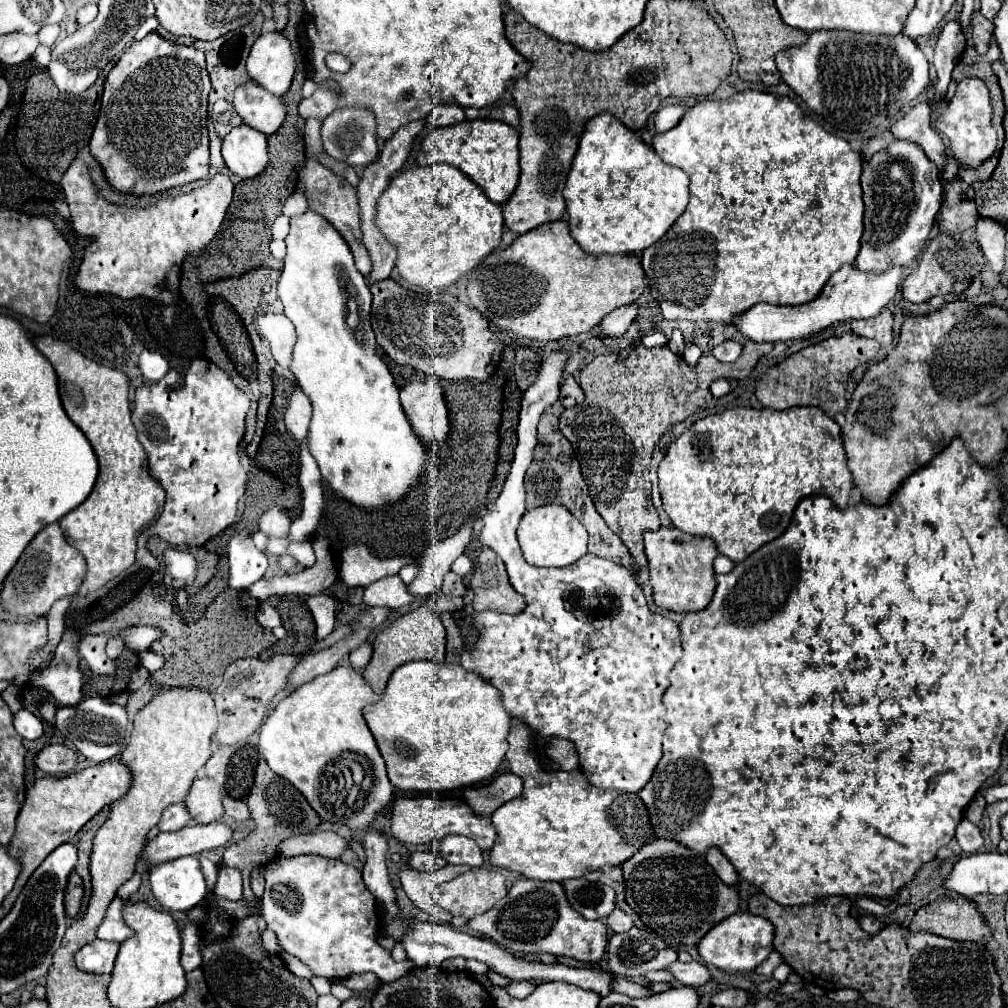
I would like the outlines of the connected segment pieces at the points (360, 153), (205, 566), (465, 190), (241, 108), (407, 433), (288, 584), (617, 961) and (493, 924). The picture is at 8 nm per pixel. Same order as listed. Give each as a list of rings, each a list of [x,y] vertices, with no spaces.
[[[338,109],[322,123],[324,151],[330,157],[334,157],[338,161],[346,161],[352,167],[370,165],[378,157],[374,129],[376,129],[376,121],[374,121],[374,115],[370,111],[366,111],[366,109]]]
[[[194,547],[192,549],[192,555],[196,557],[196,563],[198,563],[198,573],[196,573],[196,579],[200,579],[200,583],[196,581],[194,583],[194,589],[206,585],[214,573],[214,567],[218,563],[218,555],[216,553],[210,553],[206,551],[204,547]]]
[[[452,165],[414,167],[398,173],[378,201],[376,225],[396,247],[396,267],[414,285],[438,291],[454,285],[482,257],[490,255],[502,237],[502,209]]]
[[[254,81],[234,91],[234,107],[246,125],[264,135],[274,135],[286,117],[282,99]]]
[[[306,211],[304,215],[290,219],[286,245],[288,251],[278,281],[278,301],[282,301],[284,313],[298,333],[290,371],[312,401],[314,411],[308,429],[310,451],[318,461],[322,479],[330,481],[336,495],[364,509],[388,507],[388,503],[398,501],[418,481],[420,471],[432,463],[436,449],[426,451],[414,435],[402,411],[394,377],[386,363],[376,355],[376,341],[370,327],[372,293],[366,279],[354,267],[354,257],[346,241],[324,217]]]
[[[318,537],[314,541],[314,547],[318,561],[310,569],[302,569],[294,575],[260,579],[252,587],[248,587],[248,593],[252,593],[254,599],[264,603],[272,595],[318,595],[326,591],[336,581],[328,537]]]
[[[632,927],[628,933],[612,935],[608,943],[608,967],[614,975],[634,979],[646,971],[664,969],[676,961],[676,951],[660,937]]]
[[[518,879],[512,889],[490,911],[470,919],[468,931],[492,939],[498,947],[518,955],[550,953],[572,957],[582,963],[598,963],[608,943],[608,927],[602,921],[588,921],[572,909],[558,881]]]

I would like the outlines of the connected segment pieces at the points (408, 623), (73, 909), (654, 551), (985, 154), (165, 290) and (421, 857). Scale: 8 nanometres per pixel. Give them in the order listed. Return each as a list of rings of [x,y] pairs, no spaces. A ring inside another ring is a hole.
[[[436,593],[436,595],[428,597],[418,609],[398,617],[392,625],[388,625],[384,631],[380,631],[376,635],[376,639],[372,643],[372,649],[374,649],[372,659],[366,665],[366,669],[362,671],[364,681],[376,693],[382,693],[390,673],[398,665],[408,663],[408,661],[418,661],[418,659],[430,659],[434,663],[442,663],[444,661],[444,647],[446,647],[446,631],[444,631],[440,613],[448,611],[448,609],[458,609],[458,607],[463,607],[463,605],[462,598],[446,597],[442,593]]]
[[[74,871],[68,879],[68,887],[66,887],[66,915],[70,919],[74,919],[80,913],[80,905],[82,905],[82,897],[84,897],[84,883],[80,879],[80,875]]]
[[[660,527],[658,531],[646,531],[644,543],[646,543],[652,597],[656,607],[674,613],[692,613],[708,607],[716,589],[712,561],[718,555],[718,549],[714,541],[708,537],[702,539],[682,533],[676,527]]]
[[[962,79],[958,83],[956,95],[948,103],[946,111],[942,111],[936,119],[936,129],[948,137],[950,149],[956,155],[958,163],[978,167],[984,159],[988,159],[998,143],[996,131],[990,127],[990,117],[992,117],[992,107],[988,101],[988,89],[984,81],[980,79]]]
[[[74,161],[68,171],[62,177],[62,187],[66,193],[66,201],[72,213],[72,225],[74,231],[80,235],[86,235],[90,245],[84,249],[84,259],[80,263],[80,271],[76,275],[76,287],[84,293],[112,293],[122,299],[132,299],[138,295],[156,299],[160,303],[166,303],[164,307],[164,323],[170,325],[176,317],[176,307],[174,301],[178,299],[178,285],[180,285],[180,269],[182,261],[186,255],[198,255],[218,233],[226,209],[232,201],[232,191],[234,185],[230,177],[226,175],[214,175],[210,183],[206,183],[200,189],[194,189],[190,193],[184,193],[174,199],[160,199],[156,205],[148,209],[126,209],[126,207],[116,207],[106,203],[102,197],[96,195],[96,189],[92,187],[88,167],[82,161]]]
[[[416,851],[416,853],[412,853],[412,857],[410,857],[410,867],[418,869],[418,871],[428,871],[428,873],[432,873],[432,871],[444,867],[444,865],[446,865],[446,861],[444,861],[442,855],[436,853],[436,851]]]

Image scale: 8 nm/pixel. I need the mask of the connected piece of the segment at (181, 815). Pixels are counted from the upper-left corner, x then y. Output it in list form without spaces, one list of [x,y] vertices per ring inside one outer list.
[[[174,803],[164,811],[158,827],[160,831],[180,831],[182,827],[188,825],[188,821],[190,821],[190,815],[188,815],[186,803]]]

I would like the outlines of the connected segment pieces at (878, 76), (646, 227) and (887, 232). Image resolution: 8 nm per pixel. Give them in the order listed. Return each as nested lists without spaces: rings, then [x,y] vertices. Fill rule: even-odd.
[[[814,31],[800,47],[784,49],[776,55],[778,71],[784,83],[802,97],[802,101],[830,125],[848,133],[870,133],[892,123],[930,83],[928,59],[906,35],[866,35],[852,31]]]
[[[596,115],[584,127],[582,139],[578,143],[576,157],[572,161],[568,181],[564,187],[566,211],[570,233],[576,243],[592,255],[602,253],[642,253],[646,247],[656,243],[672,223],[684,213],[688,205],[688,175],[668,163],[664,163],[656,151],[646,145],[640,135],[614,115]]]
[[[894,141],[888,149],[876,153],[862,171],[864,191],[864,235],[860,241],[860,253],[854,267],[860,271],[888,271],[888,267],[906,267],[924,251],[930,229],[934,227],[936,213],[942,203],[942,185],[938,181],[938,167],[926,157],[922,147],[910,141]]]

